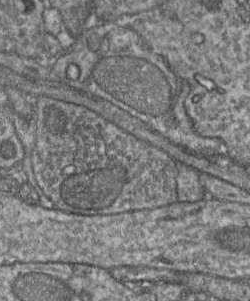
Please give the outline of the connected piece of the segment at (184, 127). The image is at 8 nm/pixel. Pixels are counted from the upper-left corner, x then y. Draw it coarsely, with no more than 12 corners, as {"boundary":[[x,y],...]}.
{"boundary":[[132,28],[84,30],[49,80],[111,102],[185,150],[189,84]]}

